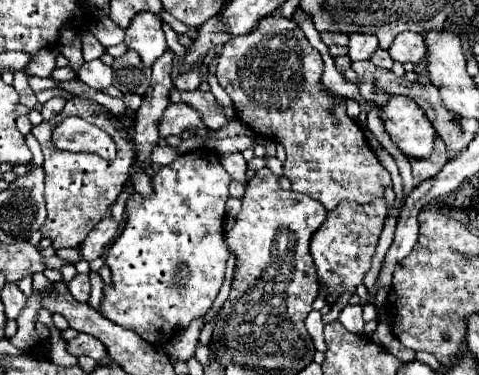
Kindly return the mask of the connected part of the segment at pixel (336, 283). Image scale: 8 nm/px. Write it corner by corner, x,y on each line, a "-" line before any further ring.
375,199
371,205
355,205
351,201
341,203
327,213
325,223
311,237
311,257
317,267
319,281
327,287
327,303
335,303
345,291
355,293
371,267
383,223
387,217
385,199

